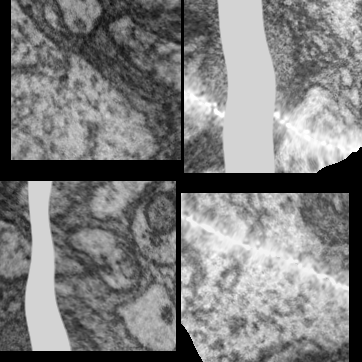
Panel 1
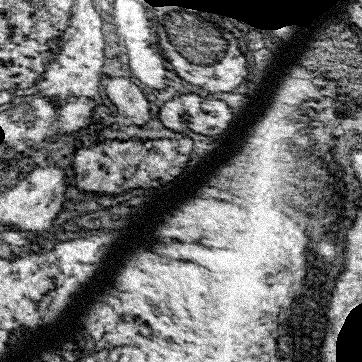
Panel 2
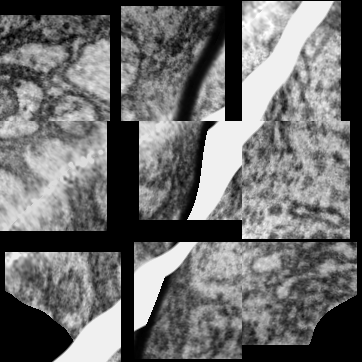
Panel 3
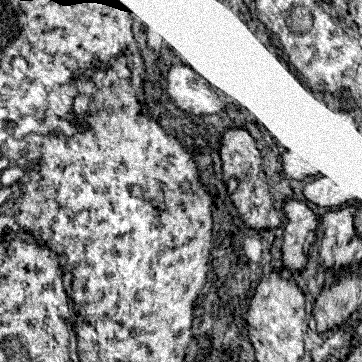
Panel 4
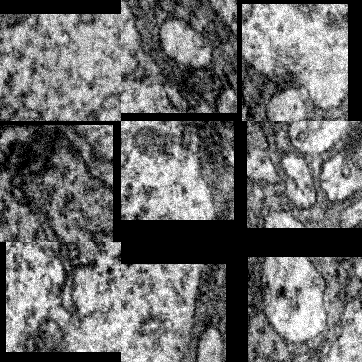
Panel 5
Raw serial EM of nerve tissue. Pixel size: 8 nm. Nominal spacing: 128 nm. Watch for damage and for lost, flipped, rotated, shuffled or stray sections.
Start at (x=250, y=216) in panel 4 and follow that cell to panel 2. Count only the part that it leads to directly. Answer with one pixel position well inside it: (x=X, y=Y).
(x=112, y=167)

